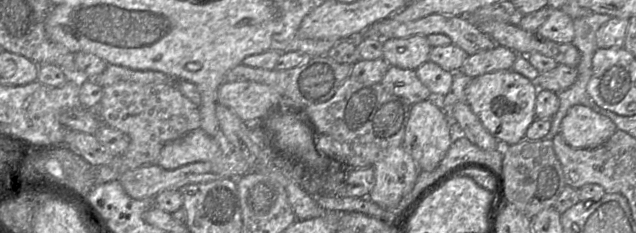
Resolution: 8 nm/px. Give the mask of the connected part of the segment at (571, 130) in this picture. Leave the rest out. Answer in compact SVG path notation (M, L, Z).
M584 105L572 106L561 123L561 133L574 148L596 148L604 144L617 127L607 116Z

